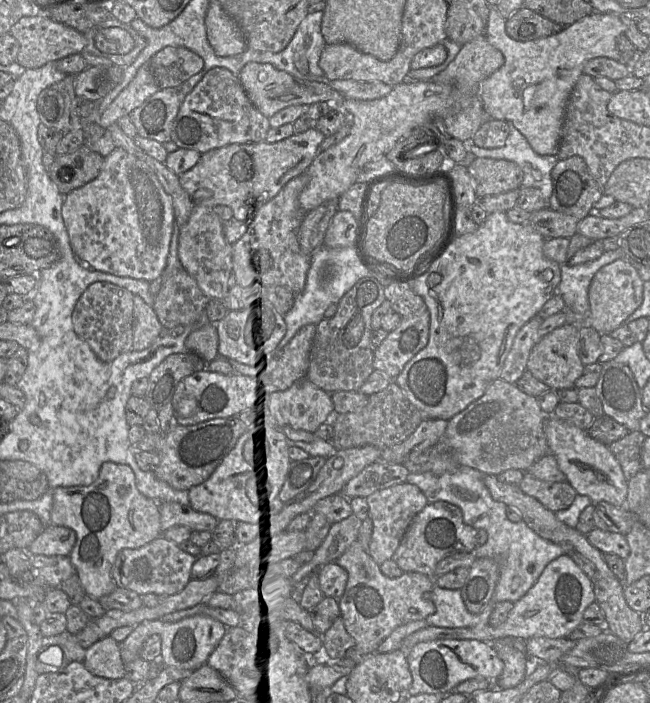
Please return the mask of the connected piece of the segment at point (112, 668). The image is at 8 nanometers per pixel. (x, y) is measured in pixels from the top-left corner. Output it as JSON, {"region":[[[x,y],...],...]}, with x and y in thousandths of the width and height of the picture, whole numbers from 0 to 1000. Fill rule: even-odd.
{"region":[[[163,905],[132,923],[131,950],[143,960],[163,966],[192,963],[185,917]]]}

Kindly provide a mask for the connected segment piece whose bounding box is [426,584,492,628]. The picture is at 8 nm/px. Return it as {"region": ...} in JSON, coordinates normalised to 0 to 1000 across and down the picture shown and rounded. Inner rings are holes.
{"region":[[[669,831],[665,855],[671,869],[655,883],[660,890],[680,893],[728,893],[752,886],[757,853],[738,873],[722,871],[711,852],[708,839],[683,838]]]}

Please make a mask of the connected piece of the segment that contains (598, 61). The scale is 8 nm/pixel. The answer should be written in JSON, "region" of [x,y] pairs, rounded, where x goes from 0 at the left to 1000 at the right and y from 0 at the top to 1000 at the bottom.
{"region":[[[918,81],[903,88],[897,105],[912,110],[923,125],[945,134],[946,115],[971,107],[971,97],[940,83]]]}

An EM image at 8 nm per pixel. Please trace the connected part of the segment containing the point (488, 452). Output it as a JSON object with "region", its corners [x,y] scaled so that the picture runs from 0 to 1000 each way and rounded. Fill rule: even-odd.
{"region":[[[769,536],[754,545],[738,566],[688,600],[678,627],[702,644],[702,654],[709,663],[722,663],[745,674],[762,677],[783,667],[797,667],[809,673],[826,654],[846,644],[838,617],[840,590],[831,580],[829,566],[806,559],[794,546]]]}

